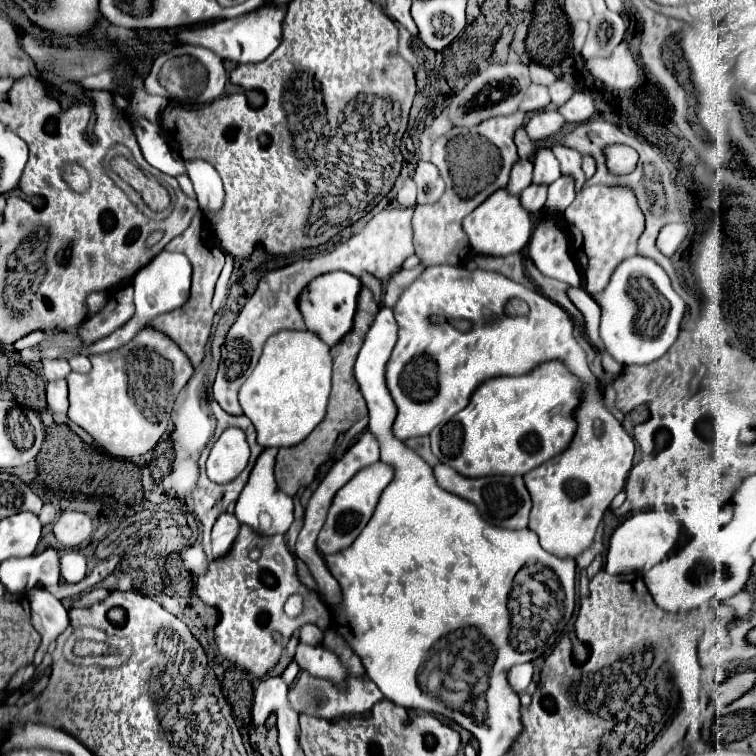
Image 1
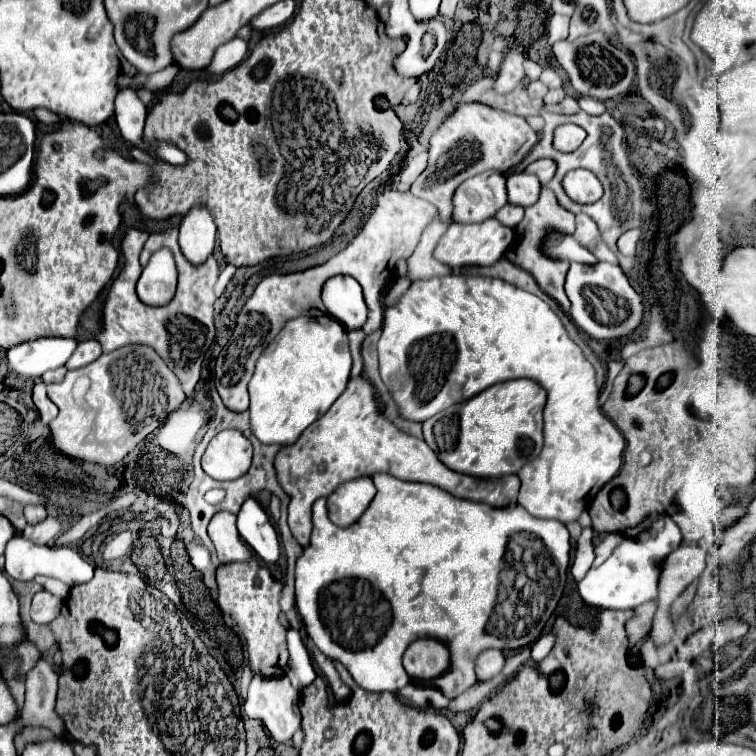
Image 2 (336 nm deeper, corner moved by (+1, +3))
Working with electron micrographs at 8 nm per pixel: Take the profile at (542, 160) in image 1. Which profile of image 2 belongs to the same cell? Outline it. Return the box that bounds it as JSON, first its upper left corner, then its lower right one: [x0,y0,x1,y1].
[507,174,541,206]

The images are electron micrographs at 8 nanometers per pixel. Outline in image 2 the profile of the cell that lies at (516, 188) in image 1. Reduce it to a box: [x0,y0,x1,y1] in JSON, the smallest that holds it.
[453,172,507,222]

